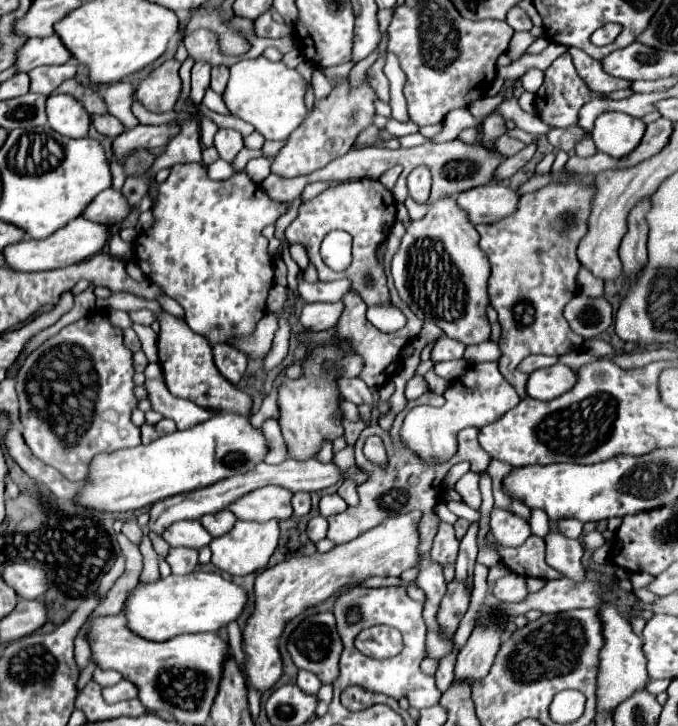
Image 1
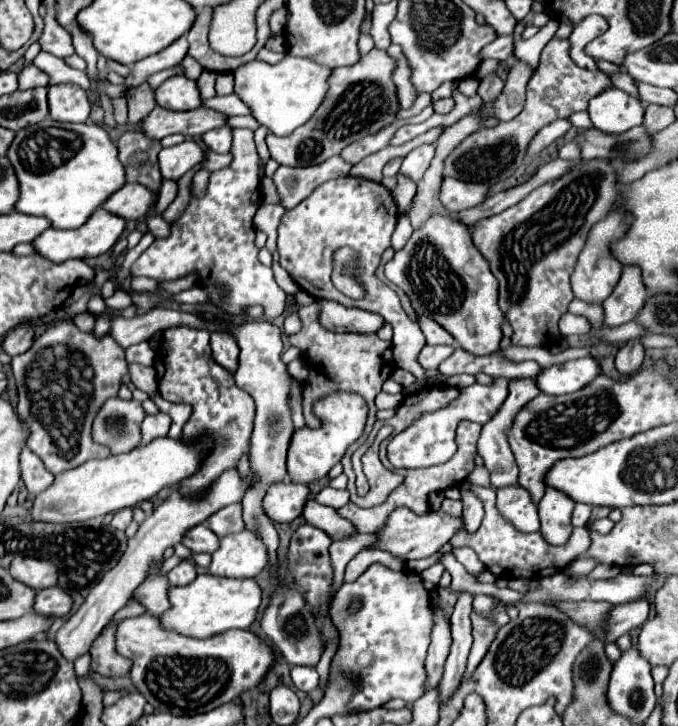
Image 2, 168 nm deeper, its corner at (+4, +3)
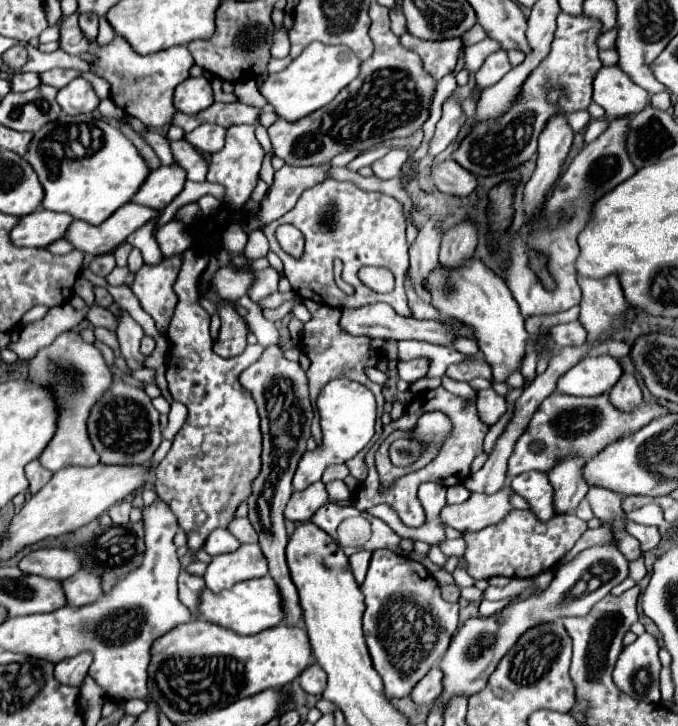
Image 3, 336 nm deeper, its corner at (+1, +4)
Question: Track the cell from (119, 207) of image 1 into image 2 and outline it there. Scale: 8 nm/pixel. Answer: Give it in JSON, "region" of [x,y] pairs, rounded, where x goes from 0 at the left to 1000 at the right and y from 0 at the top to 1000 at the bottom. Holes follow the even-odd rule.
{"region":[[[184,253],[152,281],[152,287],[184,303],[202,303],[211,300],[220,287],[226,287],[232,267],[235,264],[226,264],[223,259],[214,259],[208,253]]]}

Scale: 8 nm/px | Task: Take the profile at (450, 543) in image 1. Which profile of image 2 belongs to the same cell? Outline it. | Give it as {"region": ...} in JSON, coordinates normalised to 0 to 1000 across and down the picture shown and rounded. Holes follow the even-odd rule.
{"region":[[[692,665],[693,675],[709,680],[709,689],[715,694],[715,713],[706,725],[704,733],[692,736],[692,733],[677,733],[665,741],[668,752],[692,752],[704,760],[706,771],[715,777],[715,782],[721,788],[727,788],[733,796],[804,796],[827,788],[842,771],[848,771],[857,760],[863,760],[872,749],[869,741],[869,730],[863,725],[857,727],[845,727],[842,741],[836,744],[836,749],[830,752],[816,752],[807,749],[807,744],[798,738],[798,733],[763,733],[757,727],[757,722],[751,722],[751,716],[745,716],[730,697],[730,675]]]}

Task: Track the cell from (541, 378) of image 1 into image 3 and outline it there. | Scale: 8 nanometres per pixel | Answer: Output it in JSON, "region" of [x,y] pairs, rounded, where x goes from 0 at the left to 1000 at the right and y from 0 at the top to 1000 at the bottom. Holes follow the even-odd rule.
{"region":[[[864,492],[823,522],[820,539],[855,547],[888,544],[903,536],[903,528],[909,528],[914,517],[917,506],[906,492]]]}

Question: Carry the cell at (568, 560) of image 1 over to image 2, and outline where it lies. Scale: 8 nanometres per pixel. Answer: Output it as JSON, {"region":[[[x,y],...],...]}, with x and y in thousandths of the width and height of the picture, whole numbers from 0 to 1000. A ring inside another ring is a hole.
{"region":[[[807,672],[804,683],[795,691],[795,713],[798,713],[798,733],[810,749],[833,749],[845,730],[842,725],[842,705],[848,691],[833,683],[833,678],[822,672]]]}

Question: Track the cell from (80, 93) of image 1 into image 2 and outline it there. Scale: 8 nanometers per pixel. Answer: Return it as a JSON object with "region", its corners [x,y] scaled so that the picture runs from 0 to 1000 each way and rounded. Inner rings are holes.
{"region":[[[167,135],[167,149],[170,149],[173,171],[187,171],[187,138],[184,135]]]}

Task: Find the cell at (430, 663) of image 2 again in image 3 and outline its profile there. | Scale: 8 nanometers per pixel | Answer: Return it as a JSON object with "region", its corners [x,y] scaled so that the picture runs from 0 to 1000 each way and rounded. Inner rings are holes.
{"region":[[[640,916],[631,930],[625,935],[619,935],[619,941],[614,941],[614,946],[608,949],[608,966],[611,968],[625,968],[625,971],[634,971],[652,952],[652,935],[655,935],[655,927],[649,924],[646,916]]]}

